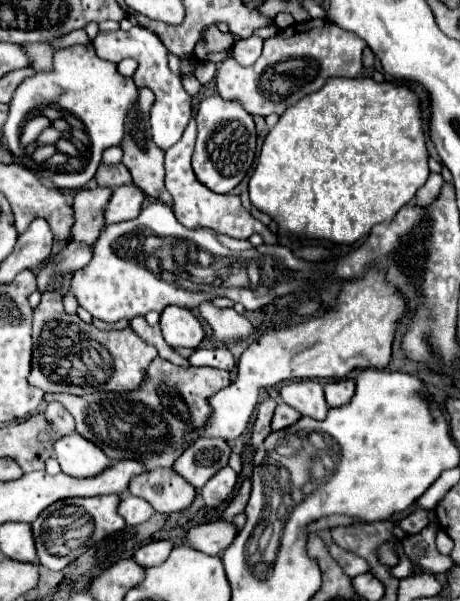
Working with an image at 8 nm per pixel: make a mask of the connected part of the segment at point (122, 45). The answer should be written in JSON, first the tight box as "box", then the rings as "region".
{"box":[94,26,192,150],"region":[[[134,26],[132,30],[124,32],[124,30],[116,30],[116,32],[106,32],[106,34],[98,34],[94,38],[94,48],[96,54],[102,60],[124,60],[124,58],[134,58],[138,60],[138,68],[134,72],[134,82],[138,88],[150,88],[156,94],[156,102],[152,106],[150,112],[150,124],[152,124],[152,138],[154,144],[160,150],[168,150],[170,146],[174,146],[188,120],[192,114],[192,106],[190,106],[190,96],[186,94],[186,90],[182,88],[180,76],[174,76],[168,68],[168,50],[162,44],[162,40],[158,40],[158,36],[146,28],[138,28]]]}

